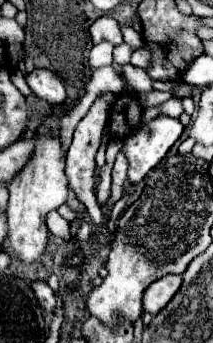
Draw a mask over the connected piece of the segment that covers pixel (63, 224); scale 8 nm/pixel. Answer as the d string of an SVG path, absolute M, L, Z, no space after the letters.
M58 211L48 213L48 229L50 229L50 233L58 233L58 237L64 241L70 241L70 237L72 237L70 223L64 217L60 217Z

